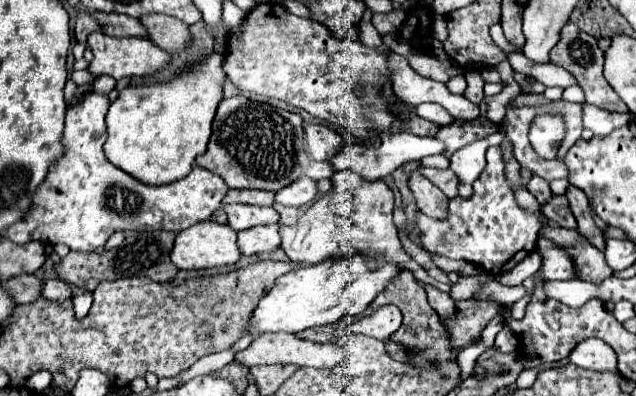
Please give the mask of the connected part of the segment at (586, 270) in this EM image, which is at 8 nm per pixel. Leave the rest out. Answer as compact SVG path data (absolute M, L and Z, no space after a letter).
M578 243L574 247L568 247L566 251L574 257L579 280L598 283L604 277L613 274L612 269L604 261L604 253L588 243Z

